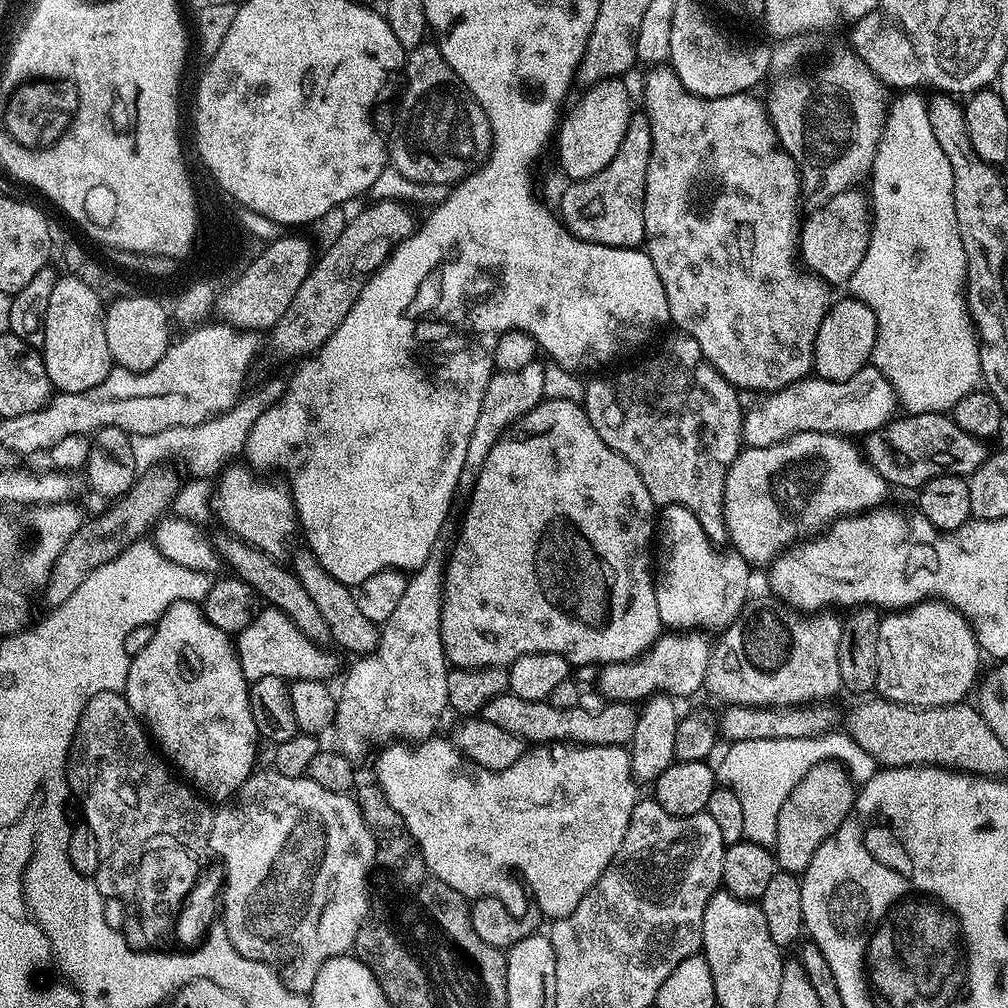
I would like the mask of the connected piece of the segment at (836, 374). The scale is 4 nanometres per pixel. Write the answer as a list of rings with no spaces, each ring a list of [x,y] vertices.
[[[837,299],[829,307],[826,318],[822,318],[822,326],[818,326],[812,363],[813,373],[819,379],[842,382],[846,378],[854,378],[854,374],[858,374],[858,370],[865,368],[872,359],[876,341],[874,310],[870,310],[870,306],[861,300],[847,299]]]

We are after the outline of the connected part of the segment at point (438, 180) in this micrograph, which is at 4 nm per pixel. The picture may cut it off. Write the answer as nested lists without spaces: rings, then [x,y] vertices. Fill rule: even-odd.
[[[425,42],[407,53],[407,72],[408,81],[404,84],[400,113],[392,128],[392,140],[390,136],[391,167],[417,184],[455,185],[488,159],[488,152],[492,149],[492,131],[486,118],[486,110],[482,110],[480,103],[469,94],[468,87],[461,82],[458,74],[454,74],[450,62],[442,58],[435,43]]]

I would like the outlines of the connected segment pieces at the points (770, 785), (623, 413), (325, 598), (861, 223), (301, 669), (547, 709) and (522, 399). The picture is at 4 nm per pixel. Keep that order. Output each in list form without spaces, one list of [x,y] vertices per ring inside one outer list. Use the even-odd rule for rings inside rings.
[[[829,731],[822,736],[811,736],[810,738],[794,738],[793,740],[751,740],[750,742],[729,743],[728,749],[724,752],[724,757],[720,760],[720,765],[715,765],[714,771],[719,787],[734,790],[738,794],[738,803],[742,806],[742,812],[746,812],[746,820],[772,820],[778,810],[782,810],[782,802],[790,798],[790,790],[802,782],[802,778],[809,772],[815,764],[820,764],[823,760],[839,760],[844,767],[852,774],[853,781],[857,785],[863,786],[869,778],[878,770],[876,760],[862,746],[858,746],[852,737],[843,731]]]
[[[683,334],[675,335],[661,346],[660,353],[657,356],[650,357],[645,364],[640,364],[637,368],[628,368],[625,372],[618,373],[616,377],[608,376],[605,380],[594,381],[592,385],[589,383],[584,390],[582,407],[584,413],[590,418],[590,426],[594,426],[594,430],[598,430],[598,438],[602,438],[602,442],[606,442],[606,446],[610,446],[610,450],[622,454],[625,460],[630,462],[630,466],[634,466],[634,470],[638,470],[646,490],[650,490],[653,505],[682,504],[686,510],[690,510],[694,514],[694,518],[698,518],[702,530],[706,530],[708,536],[719,538],[719,536],[723,537],[726,532],[724,527],[726,474],[729,466],[735,462],[742,451],[745,409],[740,408],[741,393],[726,378],[722,378],[722,374],[718,374],[718,370],[702,354],[698,342],[694,342],[689,336]]]
[[[300,546],[300,549],[293,554],[290,567],[292,573],[302,582],[302,586],[306,586],[306,594],[310,594],[314,606],[318,606],[322,619],[326,621],[330,640],[337,644],[335,645],[337,649],[345,648],[348,652],[357,652],[355,655],[360,658],[375,650],[380,640],[380,628],[371,624],[366,614],[358,610],[356,592],[349,585],[338,582],[338,578],[328,573],[322,562],[318,562],[316,555],[307,546]]]
[[[847,190],[827,197],[821,208],[814,209],[809,216],[807,213],[800,230],[798,250],[803,263],[832,286],[843,285],[854,270],[858,270],[858,262],[862,262],[868,249],[870,200],[865,193],[863,196],[854,191]]]
[[[264,606],[257,611],[254,622],[246,626],[235,637],[236,652],[246,679],[250,682],[258,678],[282,678],[289,682],[294,680],[331,681],[336,672],[335,651],[327,652],[324,646],[318,646],[294,621],[282,610]]]
[[[505,694],[486,702],[482,718],[486,722],[494,722],[494,726],[506,730],[506,734],[514,734],[518,739],[532,746],[552,746],[557,742],[567,742],[572,746],[618,746],[631,745],[636,729],[638,712],[630,704],[603,705],[596,713],[587,706],[562,710],[549,704],[547,700],[527,700],[511,694]]]
[[[533,362],[523,367],[522,370],[493,373],[490,382],[487,384],[486,393],[483,394],[482,407],[478,412],[474,431],[470,434],[469,445],[466,448],[466,462],[462,466],[462,474],[456,487],[457,497],[467,498],[472,495],[490,450],[494,448],[509,426],[516,420],[520,420],[543,400],[543,372],[543,365]]]

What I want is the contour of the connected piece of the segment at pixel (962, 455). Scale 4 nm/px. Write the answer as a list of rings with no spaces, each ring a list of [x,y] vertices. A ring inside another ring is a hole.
[[[917,412],[893,418],[883,428],[867,433],[862,440],[862,455],[889,486],[919,490],[930,478],[969,477],[986,459],[985,441],[974,438],[943,412]]]

